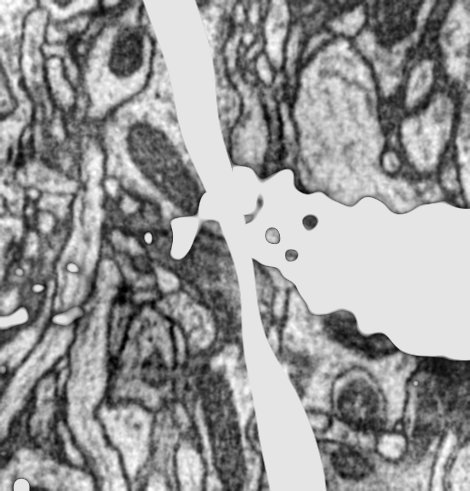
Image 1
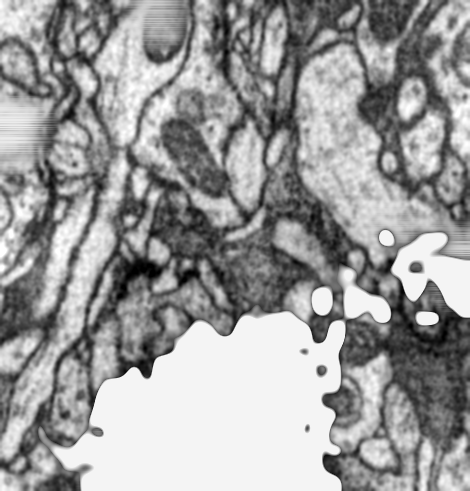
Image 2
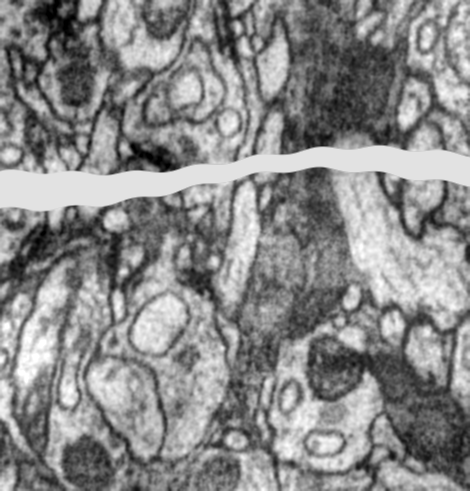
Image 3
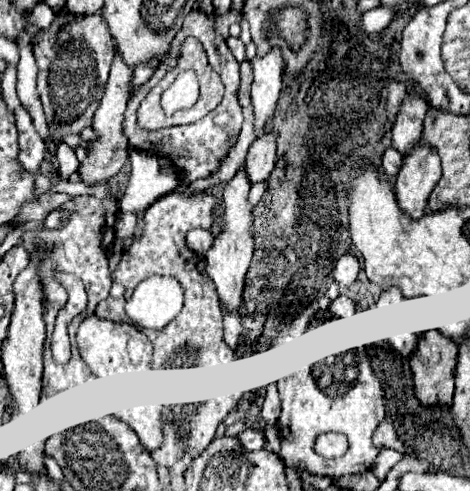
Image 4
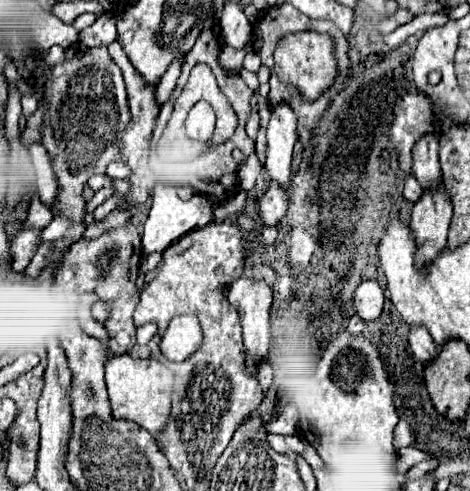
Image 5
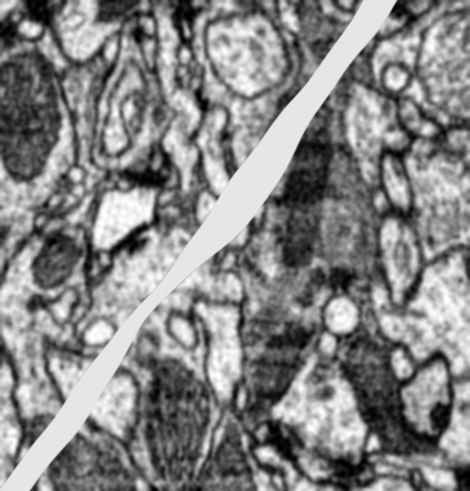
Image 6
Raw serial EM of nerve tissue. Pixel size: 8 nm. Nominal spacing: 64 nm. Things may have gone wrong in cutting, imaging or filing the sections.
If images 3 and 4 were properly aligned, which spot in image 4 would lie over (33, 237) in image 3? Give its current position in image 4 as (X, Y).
(28, 205)

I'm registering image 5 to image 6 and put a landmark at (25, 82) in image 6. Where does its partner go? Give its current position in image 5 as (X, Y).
(91, 83)

